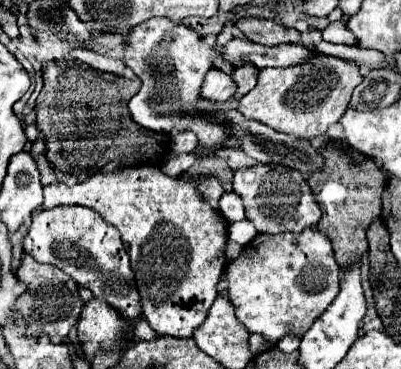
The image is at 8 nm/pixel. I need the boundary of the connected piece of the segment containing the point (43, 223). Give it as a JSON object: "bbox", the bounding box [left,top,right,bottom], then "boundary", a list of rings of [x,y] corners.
{"bbox":[22,205,142,321],"boundary":[[[64,205],[38,211],[32,219],[26,237],[22,239],[22,249],[38,263],[50,263],[64,271],[80,287],[88,287],[94,297],[104,299],[116,309],[128,309],[120,311],[128,321],[142,317],[134,273],[120,241],[120,233],[118,229],[102,221],[102,217],[94,213],[94,209],[86,209],[80,205]]]}

